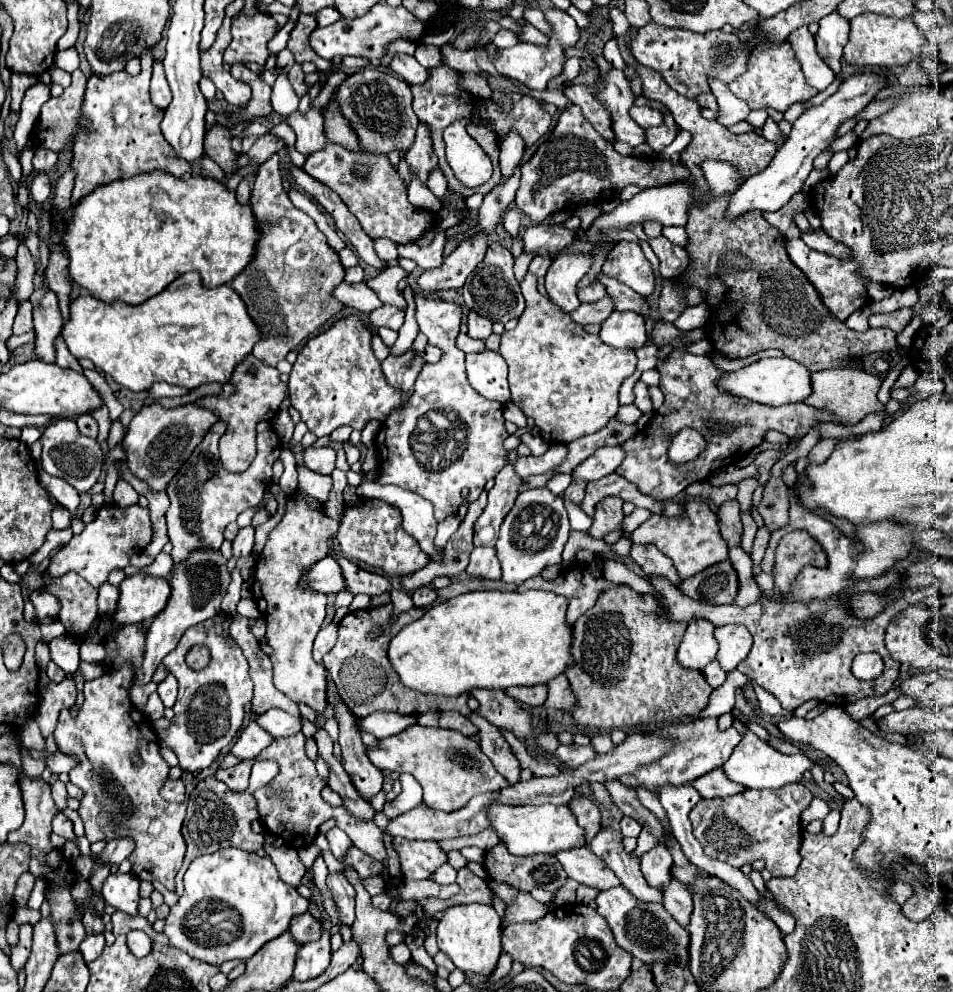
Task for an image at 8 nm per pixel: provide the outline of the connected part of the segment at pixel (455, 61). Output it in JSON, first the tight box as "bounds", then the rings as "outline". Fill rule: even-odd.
{"bounds":[440,45,482,74],"outline":[[[444,45],[440,48],[440,54],[448,66],[459,72],[474,72],[474,74],[480,74],[482,72],[482,68],[476,62],[477,51],[475,48],[460,51]]]}

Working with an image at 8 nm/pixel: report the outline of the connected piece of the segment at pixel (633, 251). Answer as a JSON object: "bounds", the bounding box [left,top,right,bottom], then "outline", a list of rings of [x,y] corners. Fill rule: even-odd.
{"bounds":[602,240,654,296],"outline":[[[620,240],[608,254],[602,272],[606,276],[616,276],[616,280],[624,280],[624,284],[640,296],[648,296],[654,290],[652,266],[636,242]]]}

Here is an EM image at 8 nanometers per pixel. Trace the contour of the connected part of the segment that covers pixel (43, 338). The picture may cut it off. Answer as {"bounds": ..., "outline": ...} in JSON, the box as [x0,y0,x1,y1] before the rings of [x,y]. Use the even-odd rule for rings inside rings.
{"bounds":[34,292,62,362],"outline":[[[48,292],[40,306],[34,306],[34,332],[36,332],[36,348],[34,354],[42,362],[56,360],[56,336],[62,330],[62,314],[58,308],[58,300],[54,292]]]}

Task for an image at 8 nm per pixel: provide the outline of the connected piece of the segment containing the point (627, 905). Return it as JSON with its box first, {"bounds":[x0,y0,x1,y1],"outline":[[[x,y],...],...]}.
{"bounds":[596,886,688,964],"outline":[[[616,886],[608,888],[598,894],[596,898],[596,910],[600,916],[606,918],[614,940],[620,948],[630,952],[636,960],[644,964],[652,964],[656,960],[674,960],[678,964],[688,962],[688,932],[676,924],[676,920],[662,908],[662,904],[646,904],[636,900],[626,888]]]}

